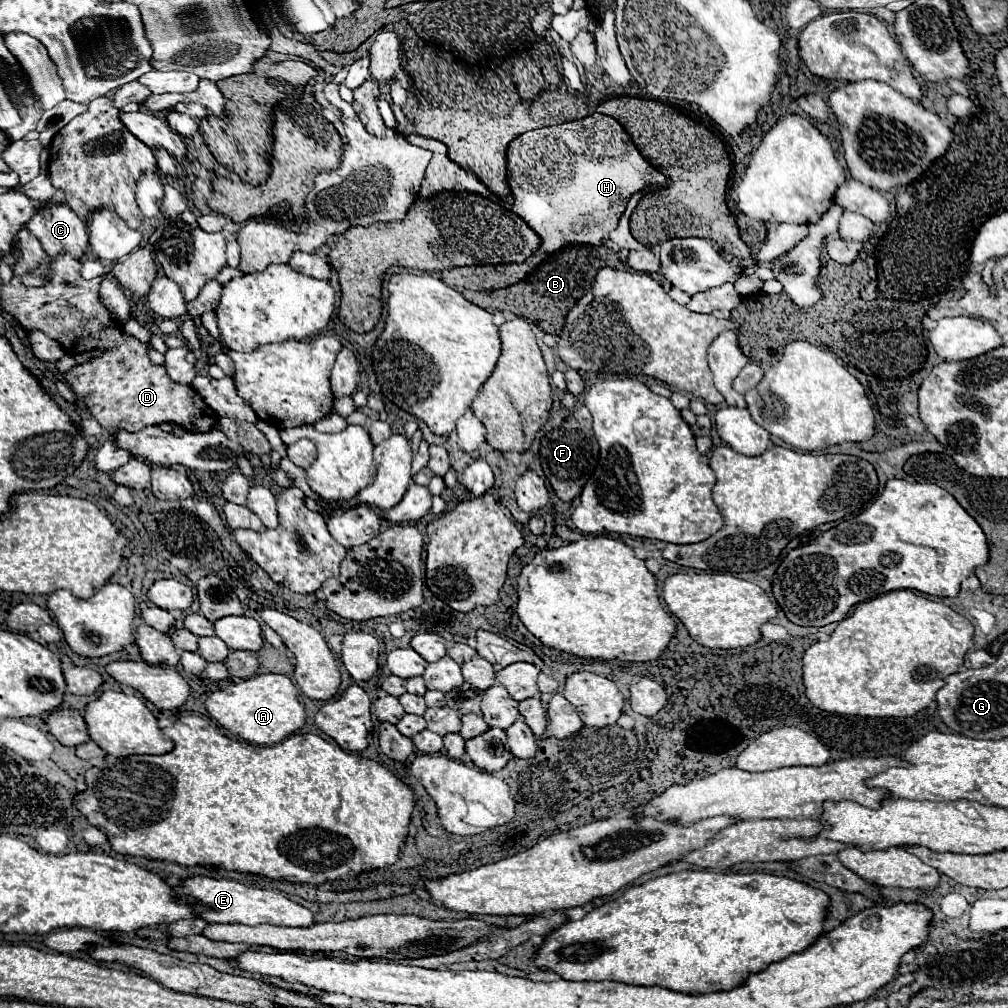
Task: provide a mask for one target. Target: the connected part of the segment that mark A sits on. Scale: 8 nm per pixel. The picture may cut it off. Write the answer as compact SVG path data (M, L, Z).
M257 674L225 690L217 690L205 700L205 708L237 740L259 746L277 744L305 724L301 690L283 674Z

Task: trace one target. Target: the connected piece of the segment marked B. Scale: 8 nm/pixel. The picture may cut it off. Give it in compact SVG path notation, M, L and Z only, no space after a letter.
M573 244L573 246L565 246L563 250L551 254L519 284L513 284L503 290L493 290L493 292L469 292L467 298L483 310L489 310L489 312L509 310L519 318L527 318L527 320L535 322L547 334L559 334L567 312L577 304L577 300L581 296L585 296L589 292L597 270L603 266L625 268L625 262L619 258L619 254L615 250L607 248L605 244L603 246Z

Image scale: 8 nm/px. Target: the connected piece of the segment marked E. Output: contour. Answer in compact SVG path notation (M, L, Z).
M193 876L183 880L183 884L175 886L175 890L179 890L179 894L187 894L187 898L199 898L199 902L203 902L203 914L199 914L199 918L203 918L205 922L247 924L247 926L257 926L257 924L311 926L313 924L313 914L305 906L285 898L275 890L243 886L237 880L215 880L207 876Z

